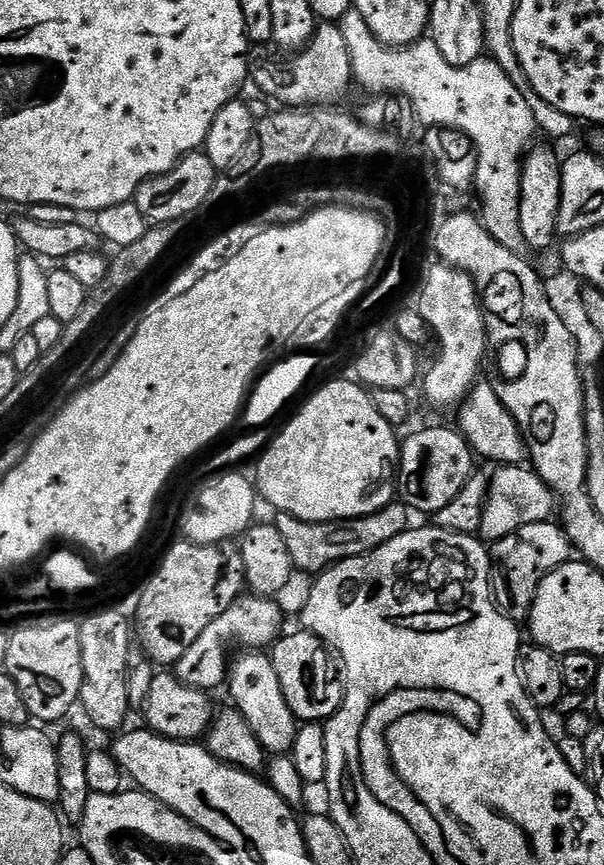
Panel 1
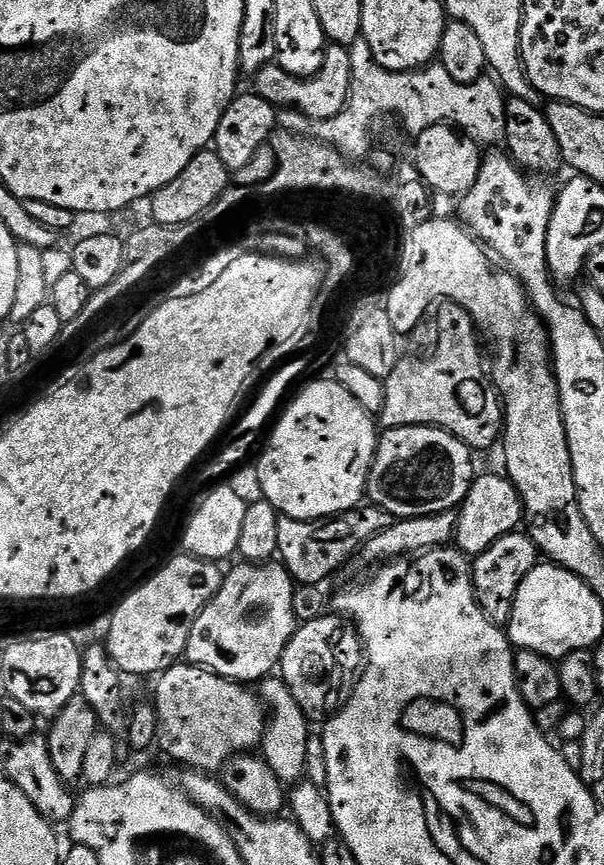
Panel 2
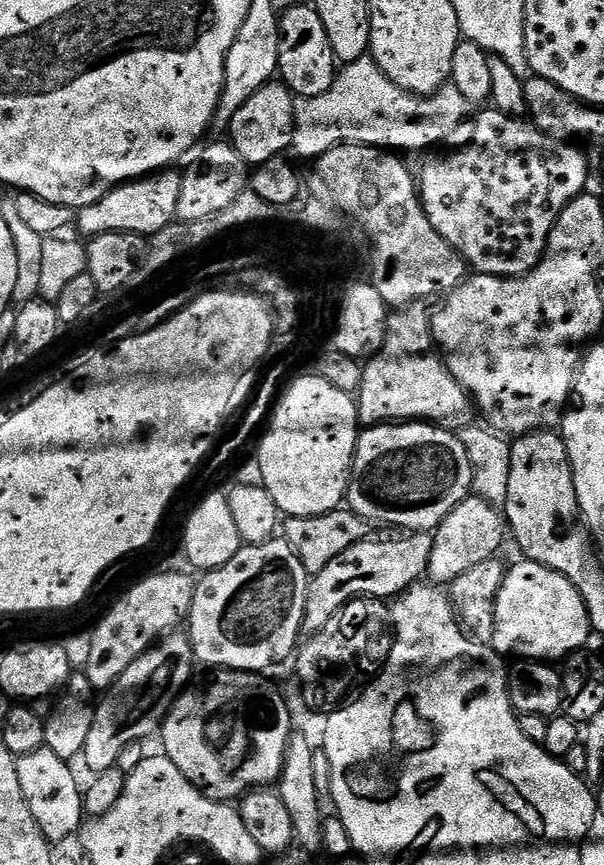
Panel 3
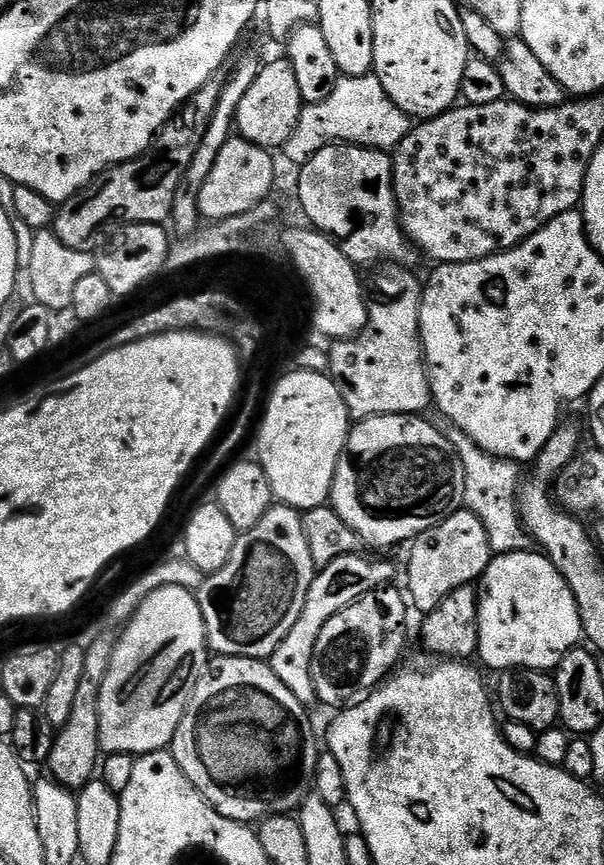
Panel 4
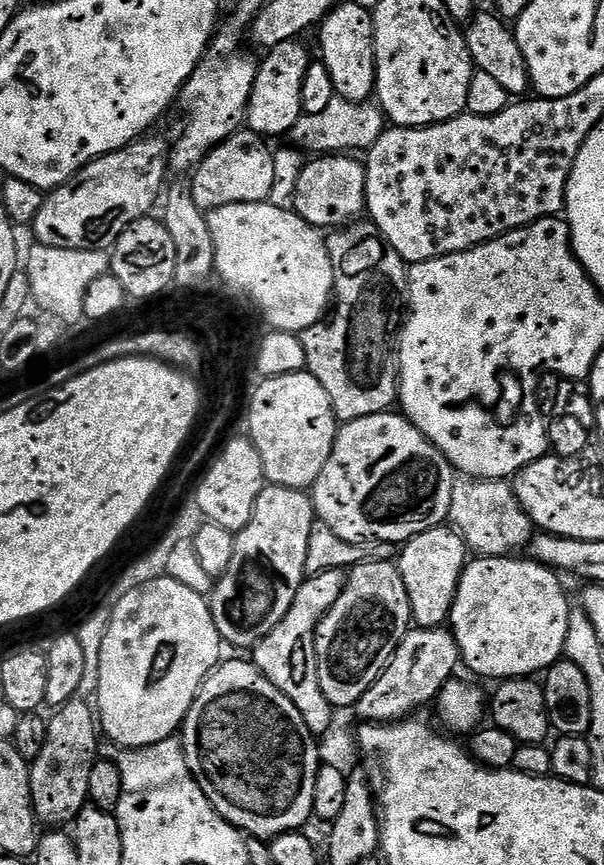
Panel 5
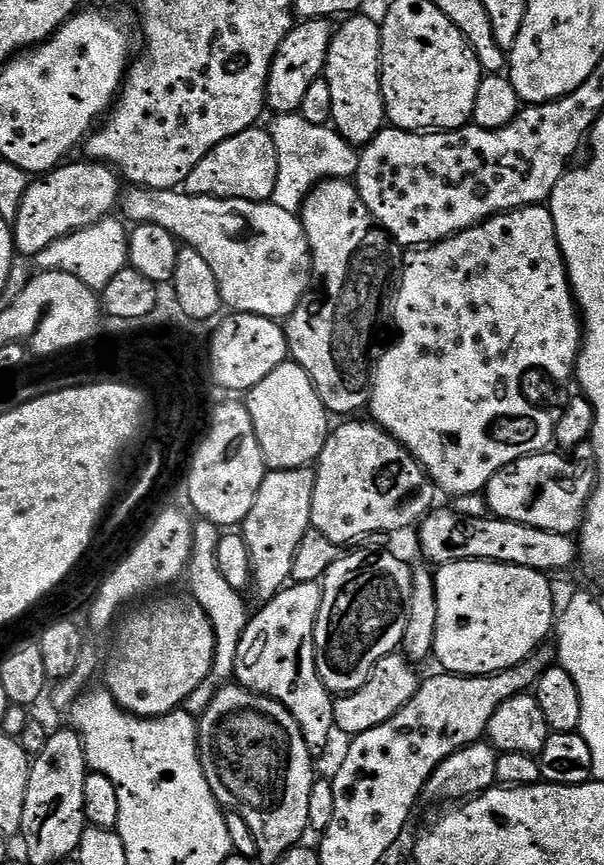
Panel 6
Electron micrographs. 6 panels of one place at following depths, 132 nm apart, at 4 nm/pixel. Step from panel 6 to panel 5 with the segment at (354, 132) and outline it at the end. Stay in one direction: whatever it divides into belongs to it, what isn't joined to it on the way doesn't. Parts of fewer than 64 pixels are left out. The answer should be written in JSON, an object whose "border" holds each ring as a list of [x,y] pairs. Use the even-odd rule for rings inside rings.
{"border":[[[355,2],[337,3],[324,23],[319,25],[319,59],[334,78],[336,94],[355,104],[373,99],[376,91],[376,31],[372,29],[372,12]]]}

